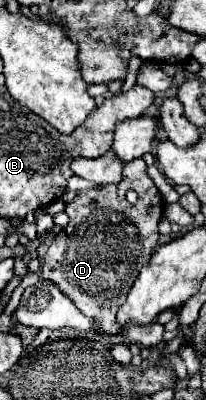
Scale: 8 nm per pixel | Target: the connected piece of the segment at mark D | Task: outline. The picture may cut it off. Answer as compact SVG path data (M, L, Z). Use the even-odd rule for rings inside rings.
M142 157L126 163L126 171L122 177L122 183L116 185L102 185L98 191L78 191L78 197L66 205L66 213L70 215L70 223L54 237L54 243L48 247L42 263L42 277L58 283L62 291L74 301L74 305L94 323L100 327L104 335L118 335L120 327L116 323L116 313L120 305L126 301L126 295L138 277L138 271L144 267L144 263L150 259L158 245L158 223L164 213L164 199L154 185L154 181L146 173L146 163ZM126 191L136 191L138 201L136 205L130 205L126 201Z

